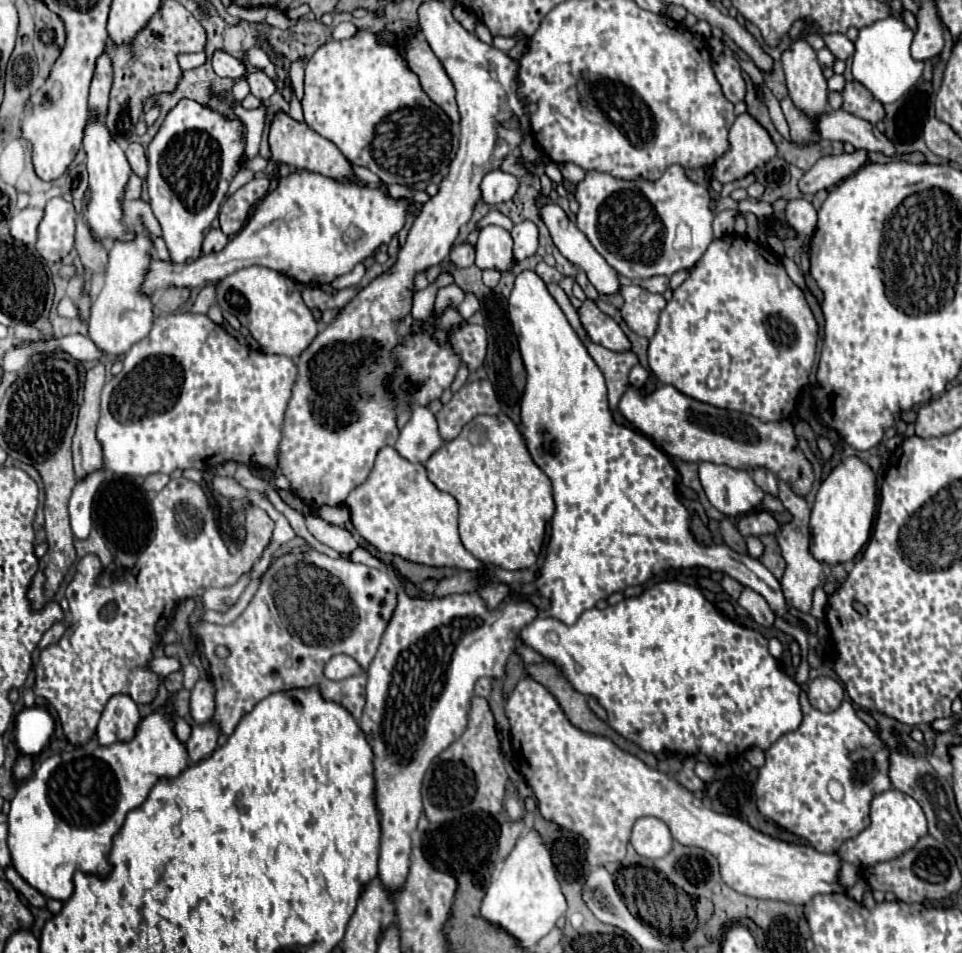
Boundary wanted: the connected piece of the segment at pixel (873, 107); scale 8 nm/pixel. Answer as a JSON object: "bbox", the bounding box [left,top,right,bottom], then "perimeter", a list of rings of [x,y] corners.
{"bbox":[842,80,886,124],"perimeter":[[[856,80],[846,82],[846,86],[842,90],[842,108],[858,118],[868,120],[870,124],[878,124],[886,116],[882,102],[878,102],[870,94],[870,90],[866,90],[866,86],[862,86]]]}

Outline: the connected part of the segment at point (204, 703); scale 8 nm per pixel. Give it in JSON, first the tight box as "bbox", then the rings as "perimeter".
{"bbox":[190,680,214,722],"perimeter":[[[198,680],[192,696],[190,696],[190,708],[196,722],[208,722],[214,716],[214,684],[210,680]]]}

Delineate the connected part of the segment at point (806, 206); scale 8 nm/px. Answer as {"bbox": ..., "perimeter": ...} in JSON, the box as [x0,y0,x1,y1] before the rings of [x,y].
{"bbox":[784,198,816,236],"perimeter":[[[804,198],[788,200],[786,210],[784,210],[784,218],[798,234],[812,236],[812,232],[816,228],[816,210]]]}

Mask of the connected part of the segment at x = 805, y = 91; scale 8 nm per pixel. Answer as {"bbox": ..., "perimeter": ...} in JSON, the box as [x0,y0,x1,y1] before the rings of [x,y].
{"bbox":[780,40,828,120],"perimeter":[[[796,40],[782,52],[780,62],[792,102],[812,120],[816,114],[826,112],[828,86],[812,46],[806,40]]]}

